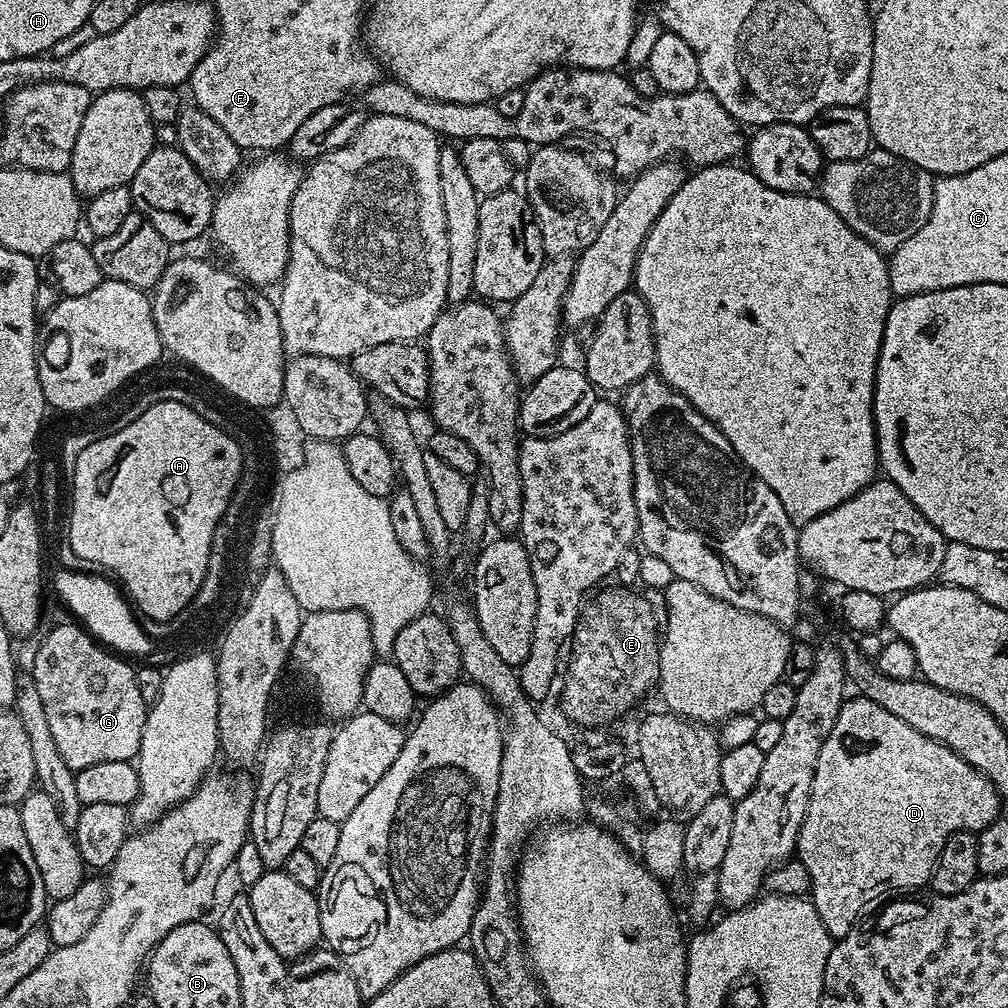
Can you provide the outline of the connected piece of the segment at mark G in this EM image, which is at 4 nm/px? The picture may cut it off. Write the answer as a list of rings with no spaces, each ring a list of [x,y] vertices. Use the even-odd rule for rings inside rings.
[[[73,623],[60,624],[45,634],[44,641],[41,639],[36,645],[34,666],[30,670],[46,709],[58,754],[62,754],[62,762],[74,770],[95,766],[98,762],[135,761],[140,754],[146,715],[144,699],[138,694],[136,668],[128,665],[127,659],[97,643],[79,623]]]

